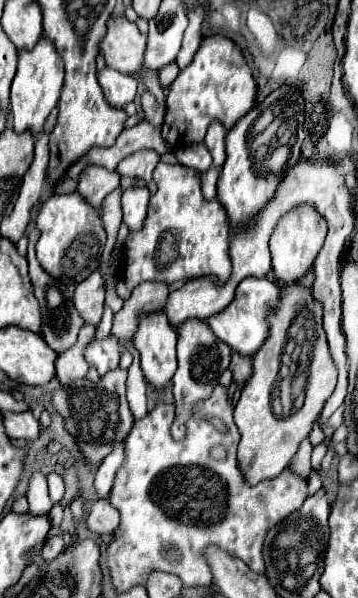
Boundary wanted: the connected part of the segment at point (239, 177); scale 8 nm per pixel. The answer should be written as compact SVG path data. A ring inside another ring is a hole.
M255 105L255 107L241 117L233 129L227 133L225 137L225 149L227 149L227 159L223 165L223 171L219 175L219 183L217 183L217 199L221 201L221 205L225 207L229 221L233 227L245 225L253 215L257 215L267 201L273 197L279 181L283 179L283 173L269 173L269 175L257 175L253 171L253 161L249 155L249 147L247 147L247 134L257 117L261 117L263 113L263 105Z

